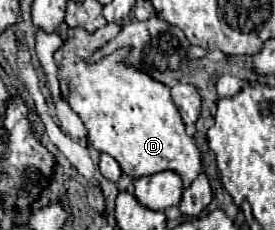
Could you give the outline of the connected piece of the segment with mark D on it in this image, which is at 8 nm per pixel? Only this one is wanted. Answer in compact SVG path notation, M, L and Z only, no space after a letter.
M105 24L95 34L69 28L69 40L55 52L61 94L81 116L89 132L87 138L91 146L113 156L125 174L131 178L141 178L163 170L173 170L181 176L183 188L187 188L203 172L201 152L193 138L185 134L179 112L171 102L169 88L127 66L123 62L127 50L117 50L93 66L85 64L83 60L111 40L117 32L119 24Z

